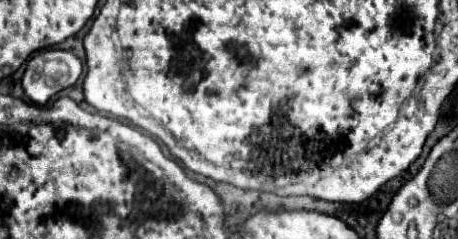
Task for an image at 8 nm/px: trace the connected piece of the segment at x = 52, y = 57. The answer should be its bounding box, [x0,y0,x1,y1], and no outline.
[23,49,81,105]

